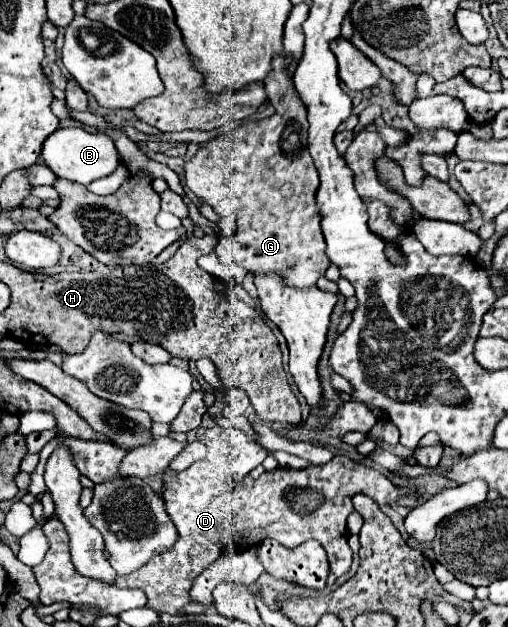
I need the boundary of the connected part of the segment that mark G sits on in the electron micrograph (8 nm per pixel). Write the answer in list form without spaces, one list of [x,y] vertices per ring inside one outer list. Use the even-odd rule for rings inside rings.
[[[274,58],[272,72],[264,80],[266,98],[276,108],[274,116],[258,120],[258,122],[246,122],[240,128],[236,128],[232,134],[218,136],[198,150],[198,154],[186,164],[184,176],[186,186],[212,210],[224,218],[228,214],[236,216],[238,230],[230,238],[230,248],[234,260],[248,268],[252,274],[266,274],[276,272],[284,278],[284,284],[290,284],[292,288],[308,288],[314,286],[318,278],[322,278],[330,266],[330,260],[326,256],[326,244],[320,230],[320,212],[314,204],[316,190],[318,190],[318,172],[314,168],[314,162],[308,152],[308,120],[306,120],[306,108],[298,102],[298,92],[292,86],[292,80],[288,78],[288,70],[284,68],[284,60]]]

